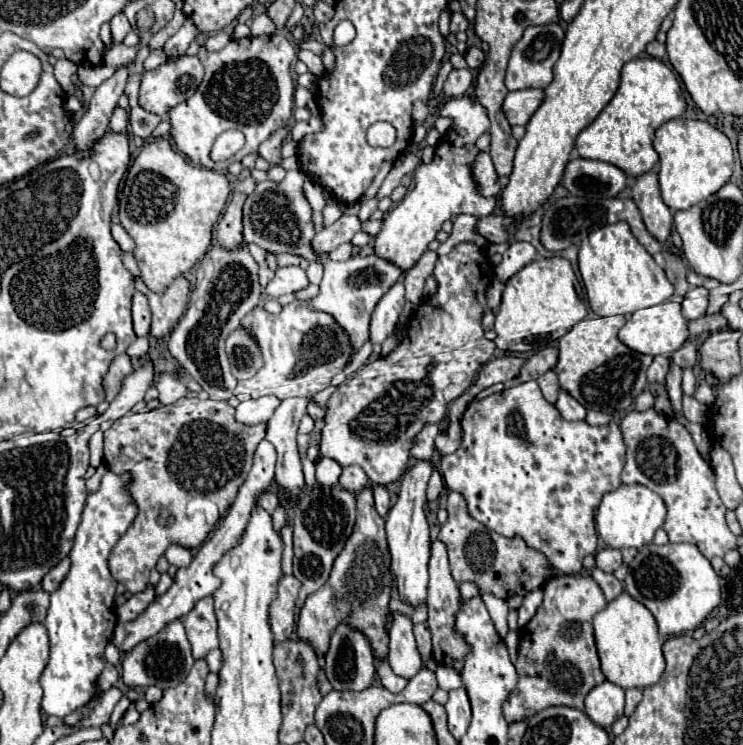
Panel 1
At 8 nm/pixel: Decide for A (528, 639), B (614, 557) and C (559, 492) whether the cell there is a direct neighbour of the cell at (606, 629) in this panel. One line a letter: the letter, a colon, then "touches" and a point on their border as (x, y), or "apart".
A: touches (594, 636)
B: apart
C: apart

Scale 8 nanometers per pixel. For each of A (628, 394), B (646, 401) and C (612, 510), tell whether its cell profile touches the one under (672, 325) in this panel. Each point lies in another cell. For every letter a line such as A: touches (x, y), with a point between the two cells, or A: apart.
A: touches (628, 346)
B: apart
C: apart

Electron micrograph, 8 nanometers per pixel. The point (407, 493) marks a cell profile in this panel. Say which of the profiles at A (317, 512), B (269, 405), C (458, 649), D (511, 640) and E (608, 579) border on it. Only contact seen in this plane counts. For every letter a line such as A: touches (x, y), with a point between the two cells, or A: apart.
A: apart
B: apart
C: touches (428, 572)
D: apart
E: apart

